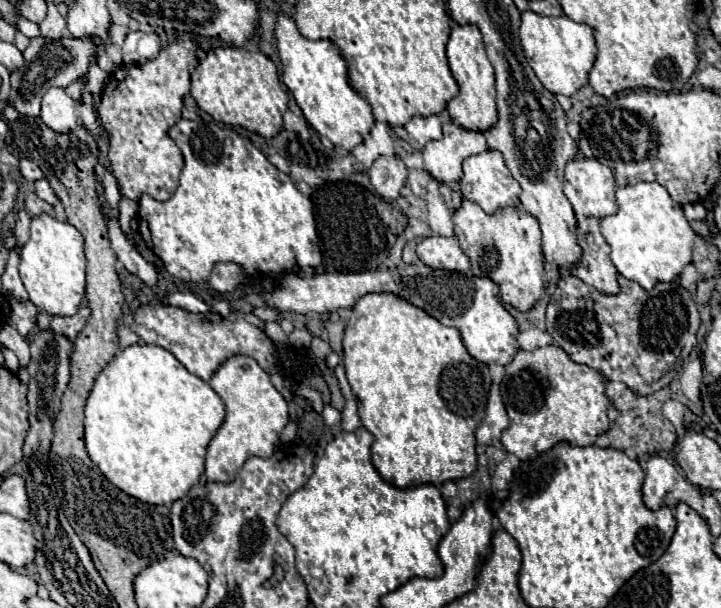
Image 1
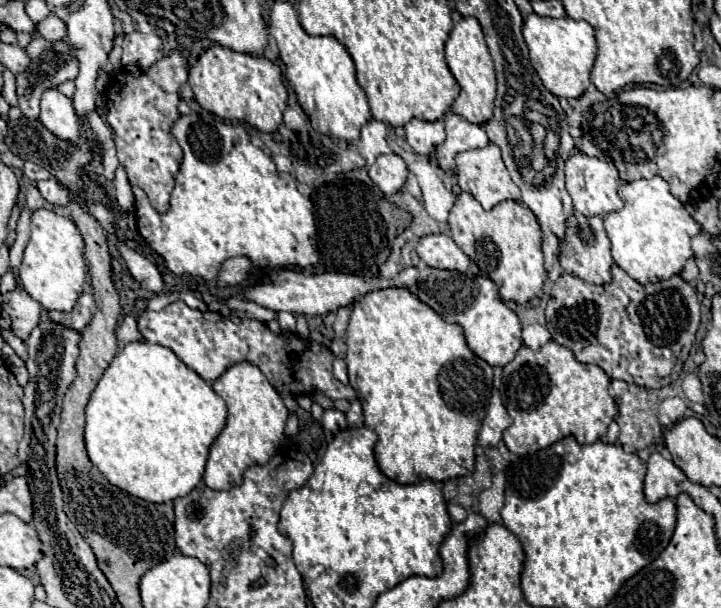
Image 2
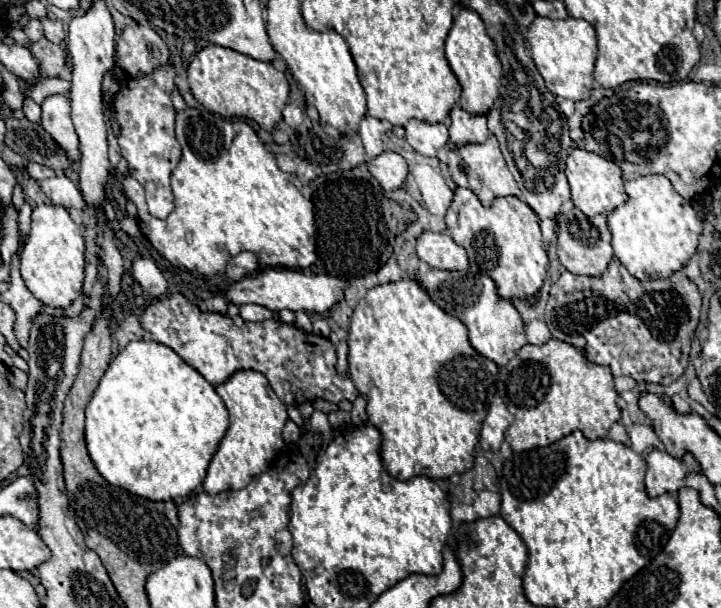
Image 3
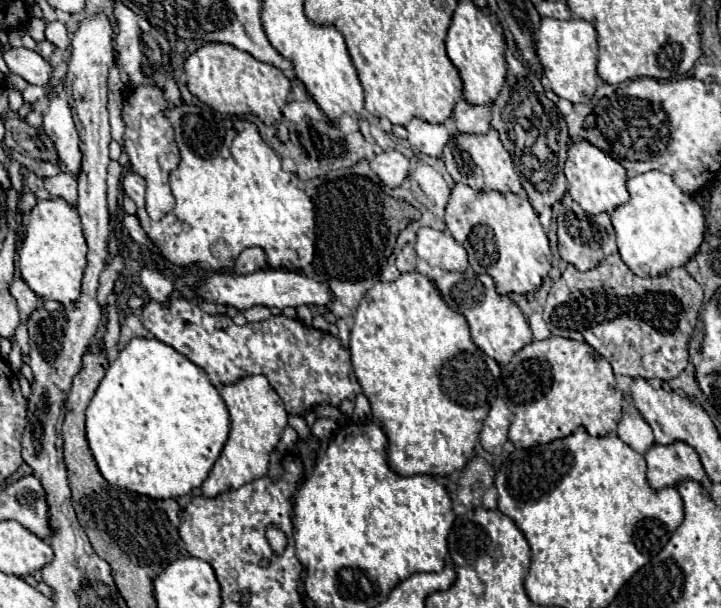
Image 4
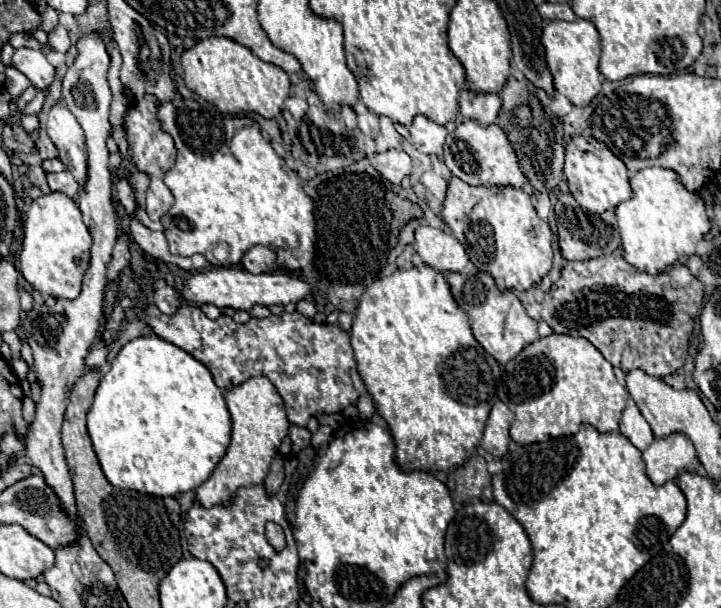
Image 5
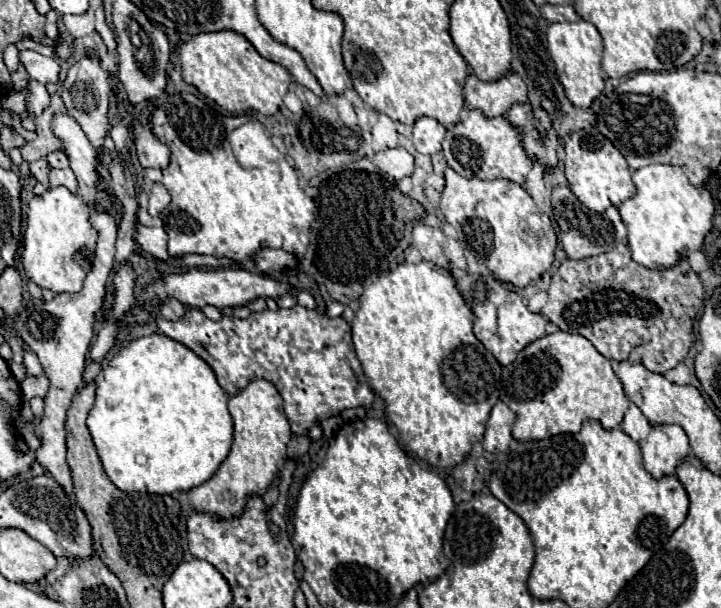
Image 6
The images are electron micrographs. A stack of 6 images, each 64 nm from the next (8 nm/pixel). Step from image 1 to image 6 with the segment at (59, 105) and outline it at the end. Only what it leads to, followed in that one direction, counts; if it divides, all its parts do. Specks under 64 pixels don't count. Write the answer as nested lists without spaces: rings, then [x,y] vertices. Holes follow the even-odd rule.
[[[62,112],[52,118],[52,132],[62,142],[62,150],[66,152],[66,156],[70,160],[70,168],[76,174],[78,194],[88,202],[98,200],[106,210],[110,210],[112,192],[96,190],[96,180],[98,180],[96,156],[94,156],[94,148],[90,146],[86,134],[82,132],[80,124],[70,114]]]

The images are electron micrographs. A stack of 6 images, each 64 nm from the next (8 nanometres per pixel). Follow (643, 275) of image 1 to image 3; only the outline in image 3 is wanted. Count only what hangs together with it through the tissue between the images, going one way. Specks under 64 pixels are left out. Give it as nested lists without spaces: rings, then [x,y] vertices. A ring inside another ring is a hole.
[[[660,174],[640,176],[624,184],[628,200],[608,214],[608,230],[612,232],[614,258],[638,280],[668,278],[682,270],[684,264],[698,252],[698,236],[702,218],[696,210],[672,188],[670,180]]]

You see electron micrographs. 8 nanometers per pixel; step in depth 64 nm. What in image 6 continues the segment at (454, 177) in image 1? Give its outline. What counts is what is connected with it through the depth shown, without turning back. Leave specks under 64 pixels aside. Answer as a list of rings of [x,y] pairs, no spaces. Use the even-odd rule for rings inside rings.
[[[508,72],[498,82],[482,82],[468,76],[464,84],[464,104],[468,110],[480,110],[486,118],[502,116],[512,104],[526,100],[526,84],[518,74]]]

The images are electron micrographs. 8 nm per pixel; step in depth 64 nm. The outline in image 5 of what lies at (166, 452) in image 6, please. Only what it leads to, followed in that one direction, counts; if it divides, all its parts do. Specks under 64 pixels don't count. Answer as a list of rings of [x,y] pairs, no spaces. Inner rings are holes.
[[[140,336],[130,340],[110,362],[88,410],[88,434],[104,476],[114,488],[136,490],[152,496],[176,496],[196,490],[208,480],[230,444],[230,412],[222,390],[214,384],[208,368],[178,346],[158,338]]]

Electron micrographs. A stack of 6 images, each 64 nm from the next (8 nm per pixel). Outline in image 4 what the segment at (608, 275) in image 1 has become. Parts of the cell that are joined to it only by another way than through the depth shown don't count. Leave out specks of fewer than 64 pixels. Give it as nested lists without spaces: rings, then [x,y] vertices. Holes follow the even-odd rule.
[[[562,198],[560,204],[554,208],[554,218],[558,222],[558,252],[560,258],[572,266],[576,266],[580,272],[596,268],[606,256],[616,252],[614,242],[614,230],[610,224],[610,216],[602,214],[596,218],[588,218],[584,210],[570,198]]]

